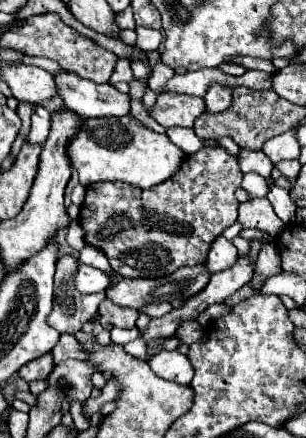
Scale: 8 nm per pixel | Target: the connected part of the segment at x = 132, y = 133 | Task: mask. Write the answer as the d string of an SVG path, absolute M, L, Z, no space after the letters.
M131 115L85 119L83 129L69 143L71 165L79 171L79 183L85 187L99 181L119 181L139 189L149 189L177 175L185 157L187 155L175 147L165 133L147 129Z

